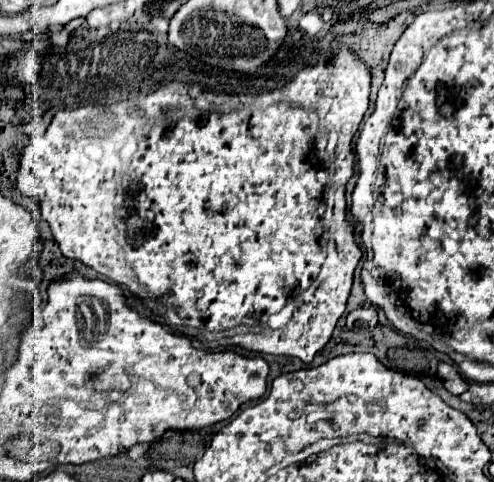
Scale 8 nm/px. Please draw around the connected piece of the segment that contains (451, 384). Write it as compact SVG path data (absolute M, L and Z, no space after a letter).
M440 362L440 364L438 364L438 376L442 378L444 388L446 388L448 392L456 394L456 396L458 396L458 394L462 394L462 392L468 388L468 382L460 376L458 368L456 368L456 366L452 366L452 364Z

